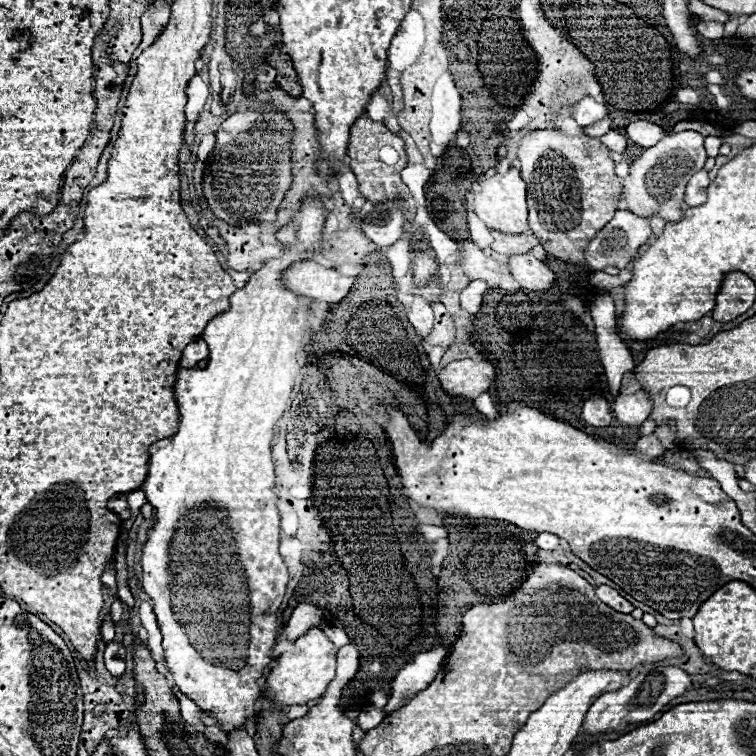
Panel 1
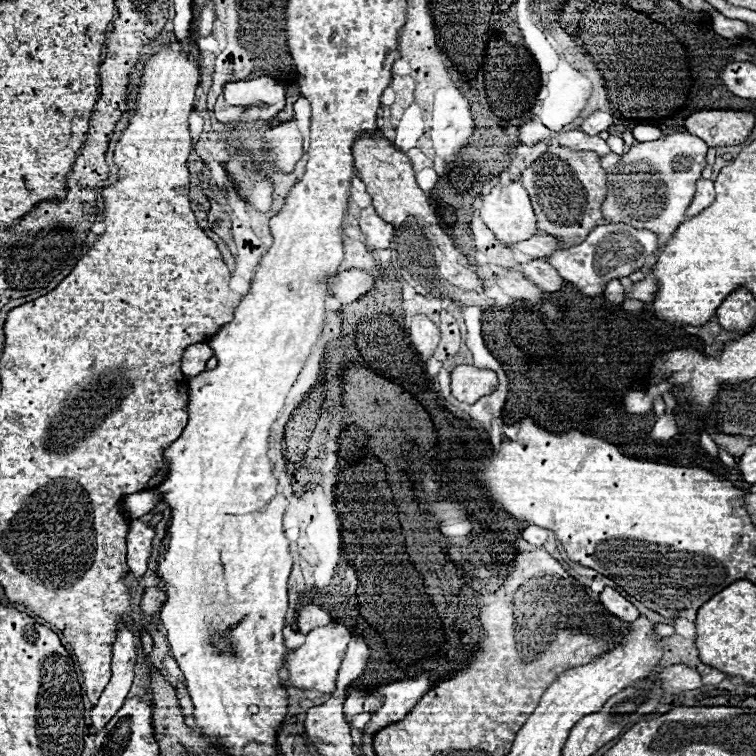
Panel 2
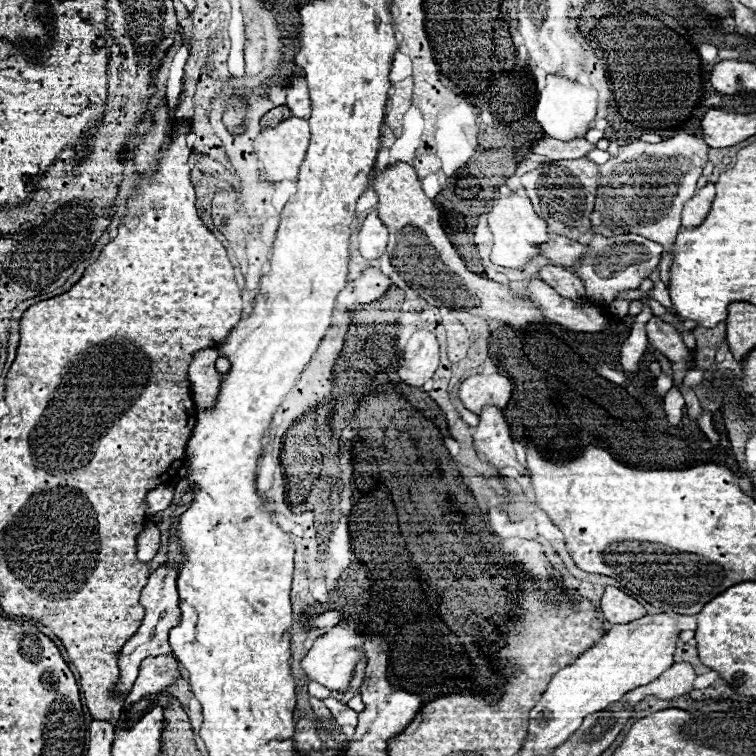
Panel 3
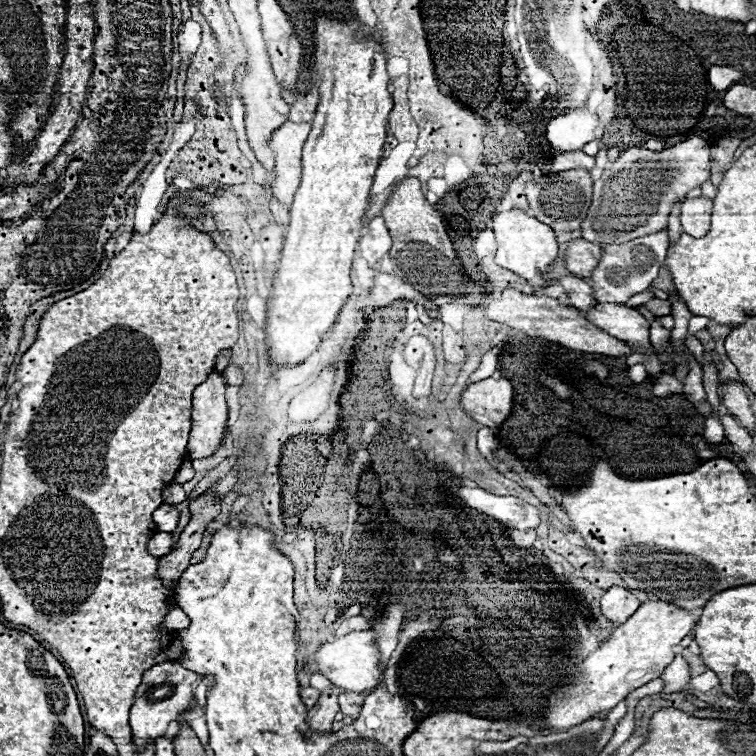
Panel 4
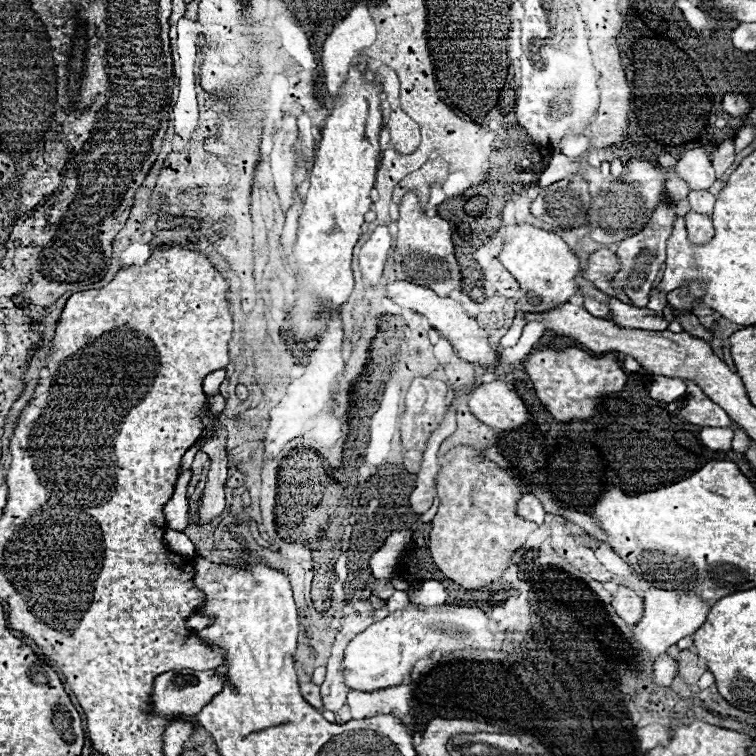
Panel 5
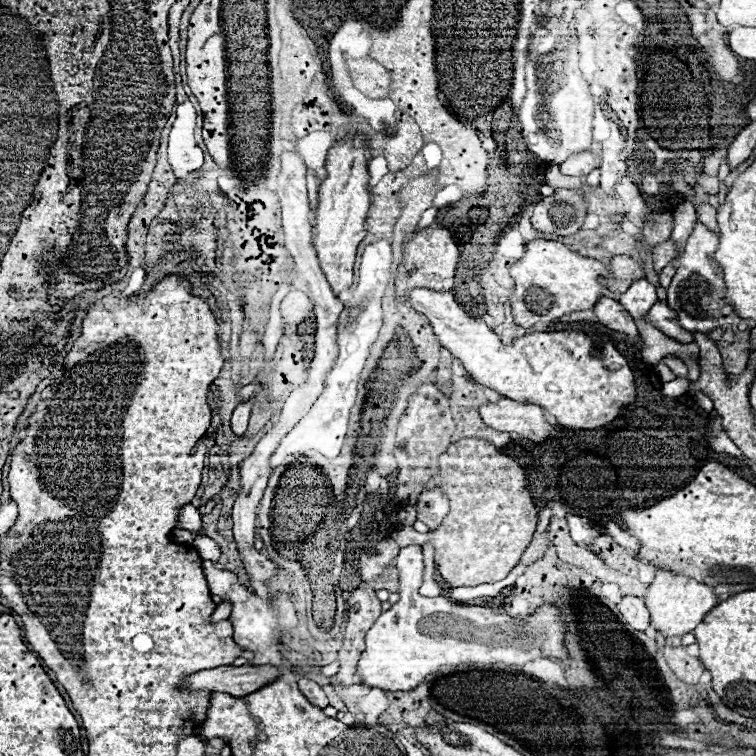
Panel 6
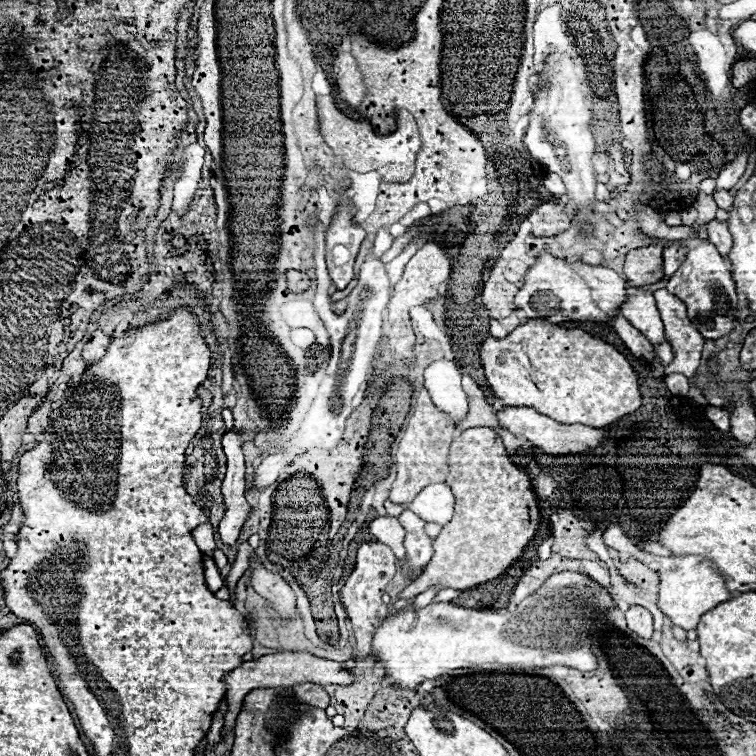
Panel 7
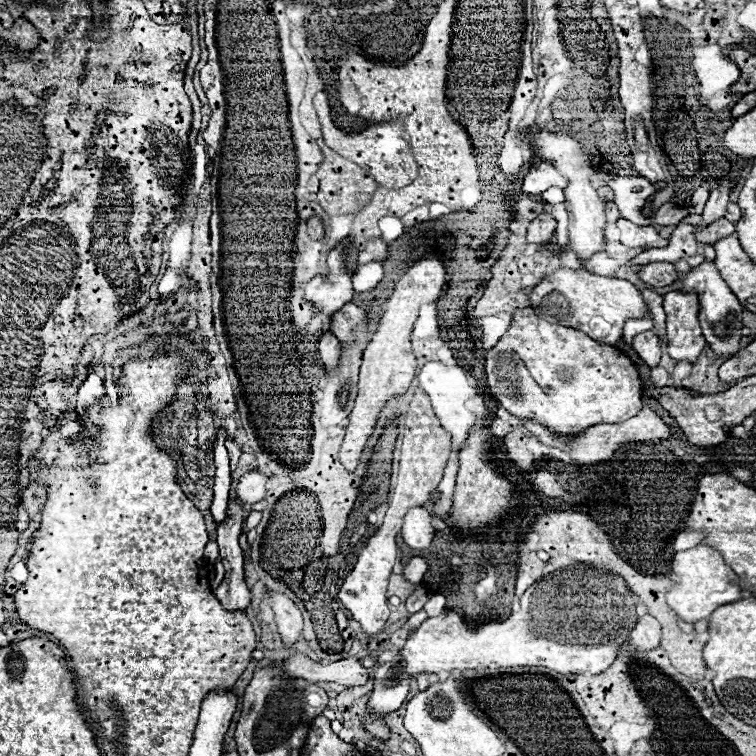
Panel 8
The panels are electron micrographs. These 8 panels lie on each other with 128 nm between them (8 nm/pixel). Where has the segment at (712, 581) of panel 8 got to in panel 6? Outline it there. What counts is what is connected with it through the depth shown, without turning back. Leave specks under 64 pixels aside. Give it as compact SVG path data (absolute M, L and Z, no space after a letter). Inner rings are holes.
M660 570L656 574L654 582L648 586L648 592L646 592L646 606L648 606L650 618L652 618L650 626L666 640L670 640L674 636L690 634L716 604L718 604L718 598L714 596L710 586L700 584L686 576L676 576L672 572L664 572L664 570Z

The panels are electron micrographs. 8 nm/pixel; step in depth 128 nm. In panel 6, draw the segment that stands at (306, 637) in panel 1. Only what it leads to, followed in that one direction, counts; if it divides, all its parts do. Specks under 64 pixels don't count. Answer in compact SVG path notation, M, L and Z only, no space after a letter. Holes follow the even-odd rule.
M420 546L402 548L394 566L400 580L400 600L382 612L366 634L366 650L360 654L356 666L362 684L388 692L408 692L446 664L456 666L476 660L486 668L506 670L510 664L522 664L538 656L562 658L566 654L562 644L566 630L554 606L544 606L526 620L518 620L482 606L460 606L440 598L422 598L418 594L424 574Z

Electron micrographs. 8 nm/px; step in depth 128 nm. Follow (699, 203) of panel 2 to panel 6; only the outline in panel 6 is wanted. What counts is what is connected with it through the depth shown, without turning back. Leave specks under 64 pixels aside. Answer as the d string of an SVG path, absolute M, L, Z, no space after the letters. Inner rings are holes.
M702 222L694 224L694 230L686 242L686 250L680 256L680 266L672 284L668 288L668 304L674 308L678 316L678 324L688 332L710 332L718 326L718 318L722 316L724 302L724 278L722 270L718 270L716 262L712 262L712 254L718 248L718 234L710 232Z

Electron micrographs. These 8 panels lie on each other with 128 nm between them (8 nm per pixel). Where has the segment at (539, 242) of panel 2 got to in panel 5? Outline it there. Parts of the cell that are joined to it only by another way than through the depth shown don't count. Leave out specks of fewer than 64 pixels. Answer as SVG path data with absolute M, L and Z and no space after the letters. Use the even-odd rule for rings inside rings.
M600 248L596 252L590 254L586 266L584 266L584 278L590 280L598 290L610 294L610 296L616 296L620 298L622 302L632 305L630 299L624 296L623 291L615 290L611 286L612 276L616 274L618 270L618 258L612 250L608 248Z

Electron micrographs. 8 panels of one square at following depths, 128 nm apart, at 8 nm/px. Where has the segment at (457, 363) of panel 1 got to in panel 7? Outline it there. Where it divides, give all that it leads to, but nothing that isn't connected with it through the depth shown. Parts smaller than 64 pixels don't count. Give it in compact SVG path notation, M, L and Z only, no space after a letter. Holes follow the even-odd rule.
M506 406L504 410L496 412L496 420L502 428L510 430L512 434L524 436L526 440L530 440L534 446L538 446L546 454L558 454L558 456L590 452L592 448L600 446L600 442L606 438L604 428L592 428L592 426L584 426L584 424L560 424L528 406Z

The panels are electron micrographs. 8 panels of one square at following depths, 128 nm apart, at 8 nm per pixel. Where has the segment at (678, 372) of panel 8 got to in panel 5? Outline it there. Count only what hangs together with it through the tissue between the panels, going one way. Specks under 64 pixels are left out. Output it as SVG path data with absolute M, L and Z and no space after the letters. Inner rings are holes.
M652 376L650 396L660 402L674 402L686 394L686 382L680 378L666 378L666 376Z

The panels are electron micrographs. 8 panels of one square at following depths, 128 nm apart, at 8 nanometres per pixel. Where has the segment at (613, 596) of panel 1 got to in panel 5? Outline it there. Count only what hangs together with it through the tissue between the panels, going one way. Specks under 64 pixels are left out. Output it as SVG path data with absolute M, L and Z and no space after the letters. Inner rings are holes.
M618 586L618 590L616 590L610 604L612 604L614 612L630 626L636 624L642 618L642 610L644 610L642 608L642 598L626 586Z

